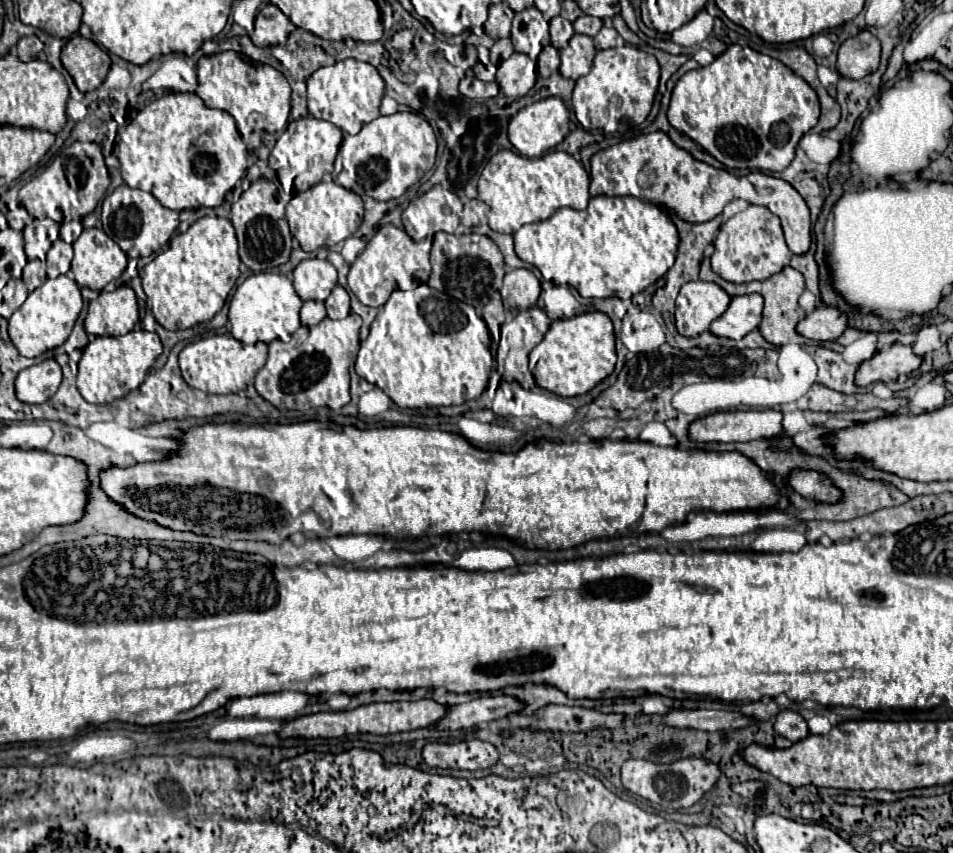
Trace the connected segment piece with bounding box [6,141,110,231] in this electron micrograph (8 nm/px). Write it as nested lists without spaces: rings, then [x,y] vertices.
[[[76,141],[70,147],[64,147],[42,175],[34,177],[30,183],[26,183],[20,189],[18,199],[28,209],[28,212],[23,206],[9,211],[6,214],[8,224],[12,229],[22,231],[26,225],[32,222],[33,218],[30,215],[34,215],[36,219],[48,217],[58,223],[81,220],[84,215],[88,215],[96,209],[96,205],[104,197],[108,185],[110,185],[110,175],[104,165],[100,145]]]

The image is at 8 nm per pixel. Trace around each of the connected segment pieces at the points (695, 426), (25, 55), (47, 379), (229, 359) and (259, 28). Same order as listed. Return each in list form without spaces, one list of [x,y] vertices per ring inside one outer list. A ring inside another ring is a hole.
[[[774,409],[748,411],[720,411],[696,419],[690,425],[690,439],[708,441],[754,441],[770,439],[782,433],[782,413]]]
[[[26,36],[23,37],[17,43],[17,54],[18,58],[22,62],[32,61],[36,59],[37,54],[42,51],[44,44],[37,36]]]
[[[44,359],[16,377],[16,397],[26,405],[42,405],[58,391],[62,369],[54,359]]]
[[[212,335],[184,347],[178,355],[178,361],[182,377],[190,387],[206,393],[240,393],[252,383],[256,371],[266,363],[266,357],[268,347],[264,343],[244,345],[232,335]]]
[[[268,3],[256,17],[256,29],[250,35],[258,47],[274,47],[288,39],[290,19],[272,3]]]

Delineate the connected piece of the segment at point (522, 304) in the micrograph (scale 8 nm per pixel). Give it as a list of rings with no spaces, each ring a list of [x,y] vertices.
[[[512,269],[504,275],[500,295],[505,308],[526,311],[540,297],[540,281],[530,269]]]

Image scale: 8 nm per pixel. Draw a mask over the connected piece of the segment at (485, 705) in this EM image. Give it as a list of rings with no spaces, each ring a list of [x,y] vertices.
[[[492,695],[492,697],[478,697],[462,705],[454,705],[448,709],[448,715],[436,723],[438,729],[462,729],[474,727],[480,723],[490,723],[512,713],[520,713],[526,707],[524,701],[510,697],[510,695]]]

